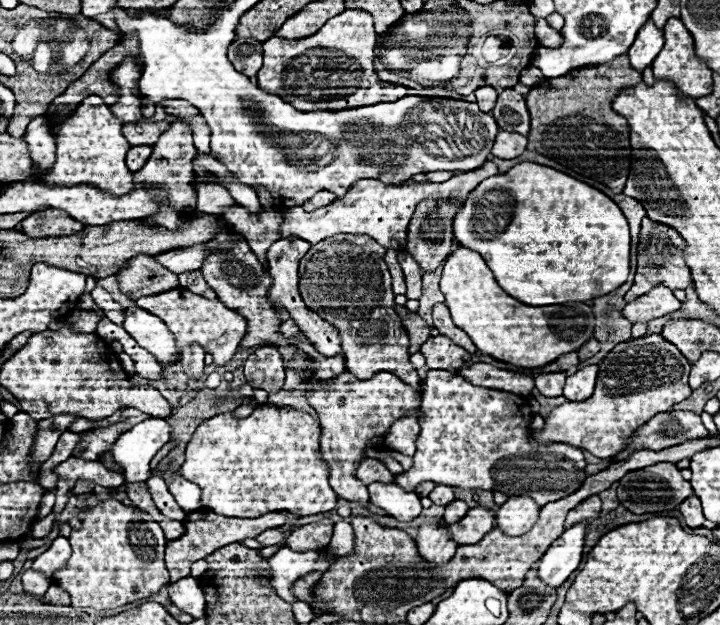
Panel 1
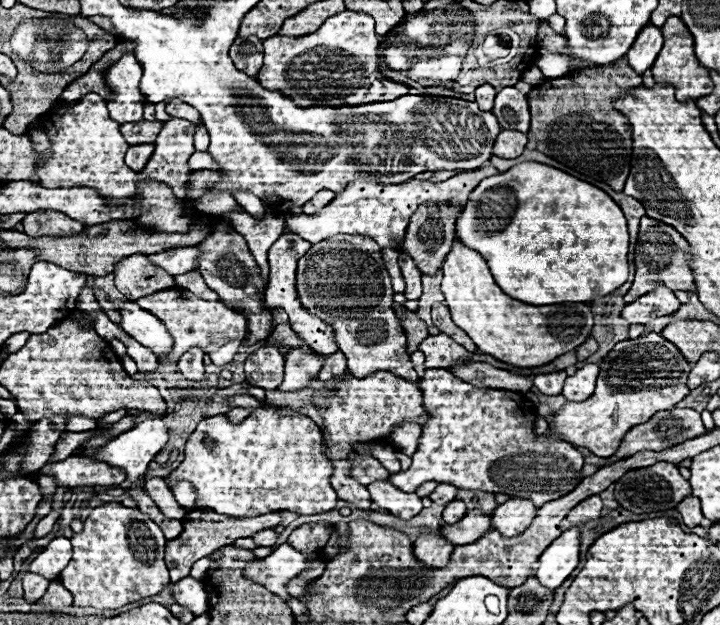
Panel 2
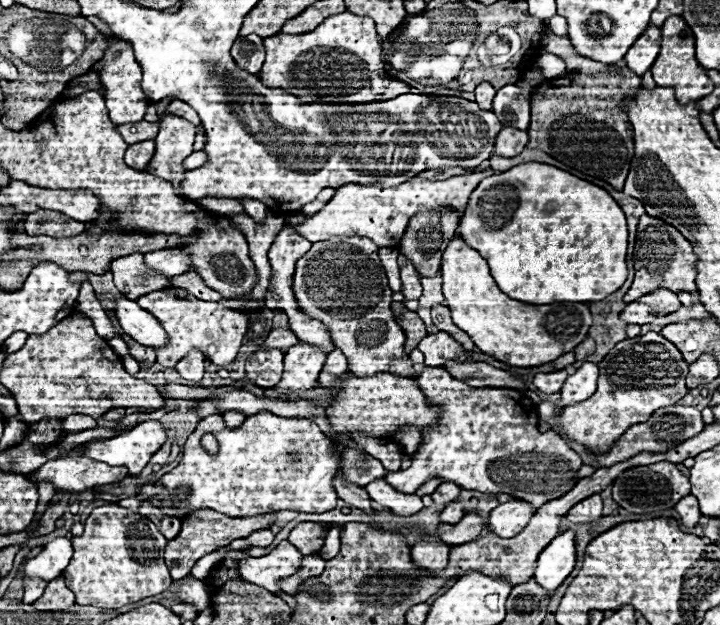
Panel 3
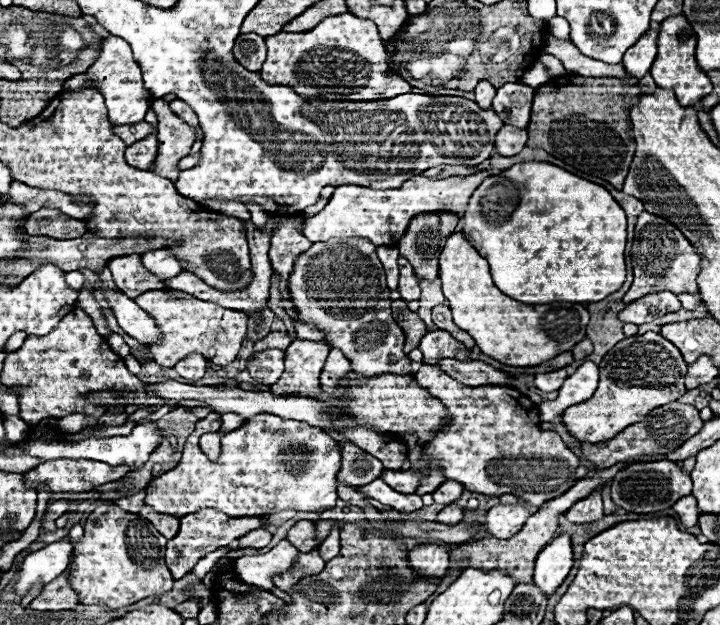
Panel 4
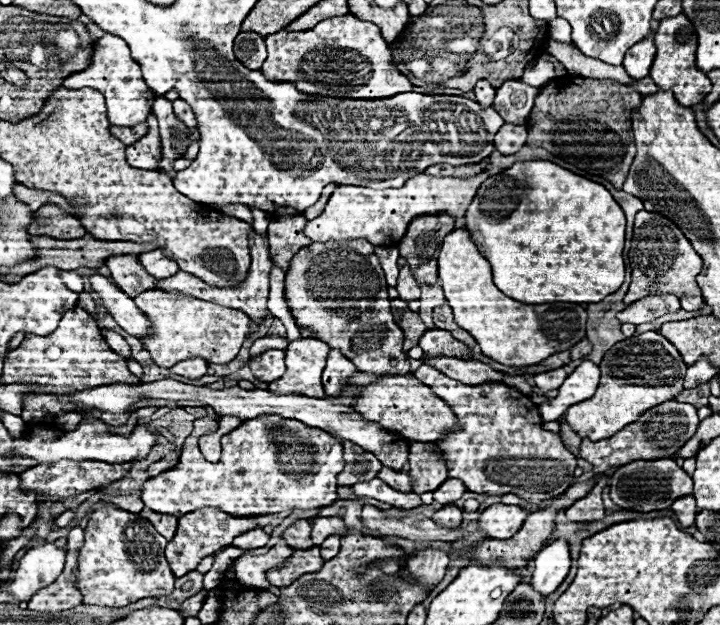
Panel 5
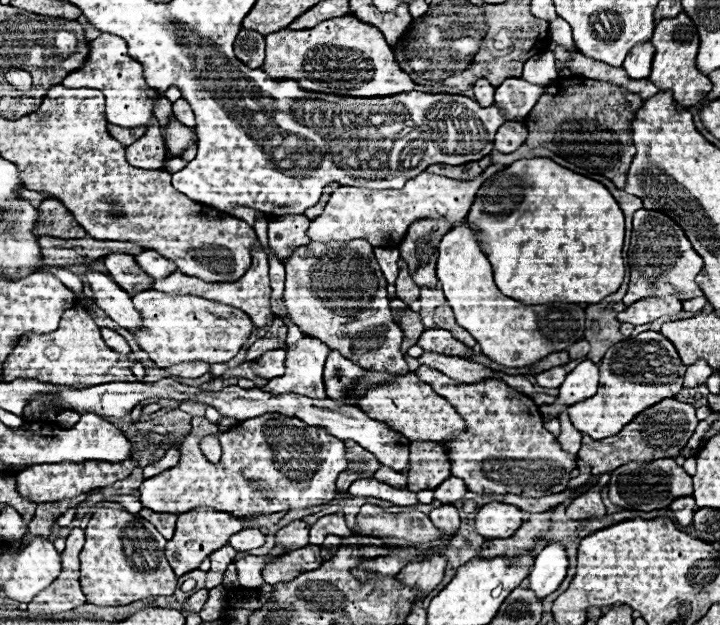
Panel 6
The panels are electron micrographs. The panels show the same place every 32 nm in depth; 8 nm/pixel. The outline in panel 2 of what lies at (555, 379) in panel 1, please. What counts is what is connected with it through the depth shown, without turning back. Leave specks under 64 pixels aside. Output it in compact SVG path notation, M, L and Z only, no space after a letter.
M552 372L552 374L538 374L534 378L534 386L546 394L546 396L558 396L562 394L562 386L566 380L566 372Z

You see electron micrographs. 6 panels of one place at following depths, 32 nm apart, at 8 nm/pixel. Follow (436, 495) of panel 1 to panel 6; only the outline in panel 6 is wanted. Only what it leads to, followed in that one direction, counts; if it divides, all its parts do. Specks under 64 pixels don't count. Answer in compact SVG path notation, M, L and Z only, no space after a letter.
M448 478L444 480L436 490L434 490L434 498L440 502L440 504L454 504L458 502L460 498L464 498L466 494L466 486L464 482L460 482L460 478Z

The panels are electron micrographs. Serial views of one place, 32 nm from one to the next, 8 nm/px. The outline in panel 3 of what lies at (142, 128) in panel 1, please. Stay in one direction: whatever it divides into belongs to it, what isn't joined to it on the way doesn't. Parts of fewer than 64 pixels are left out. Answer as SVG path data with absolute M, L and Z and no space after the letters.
M136 122L132 126L118 126L118 132L122 134L122 138L128 144L138 144L138 142L146 142L146 140L154 140L156 134L160 130L160 122Z

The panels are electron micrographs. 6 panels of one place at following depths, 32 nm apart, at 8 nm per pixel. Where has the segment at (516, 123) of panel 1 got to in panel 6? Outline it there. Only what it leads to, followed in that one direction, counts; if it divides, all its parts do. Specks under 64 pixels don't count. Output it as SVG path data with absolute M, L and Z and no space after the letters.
M508 78L495 90L494 104L502 110L508 122L524 122L524 116L536 104L542 86L524 82L522 78Z

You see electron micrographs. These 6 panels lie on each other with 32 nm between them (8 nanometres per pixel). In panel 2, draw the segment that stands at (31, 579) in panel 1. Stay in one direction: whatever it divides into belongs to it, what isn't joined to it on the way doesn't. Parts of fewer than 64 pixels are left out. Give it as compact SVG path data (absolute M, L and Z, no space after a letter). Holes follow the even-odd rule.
M25 573L22 578L24 598L28 602L40 599L46 592L50 581L34 573ZM30 583L30 585L28 584Z

